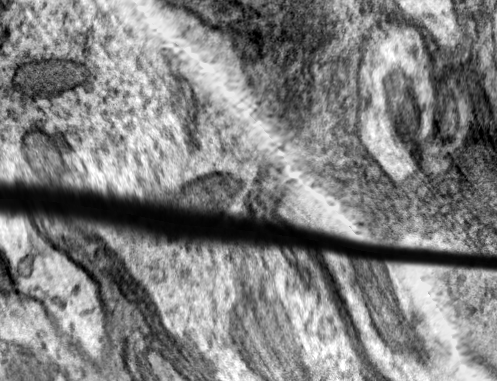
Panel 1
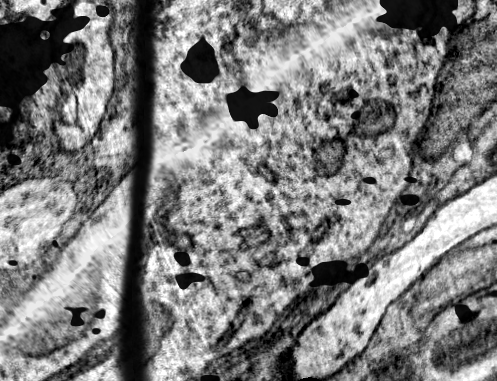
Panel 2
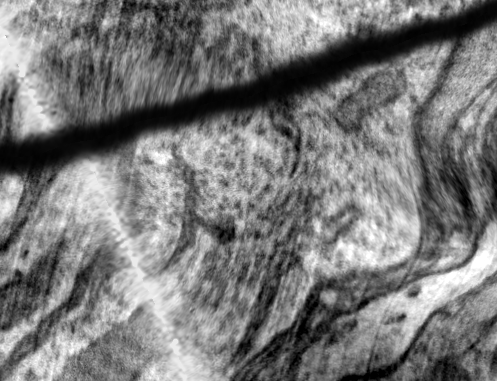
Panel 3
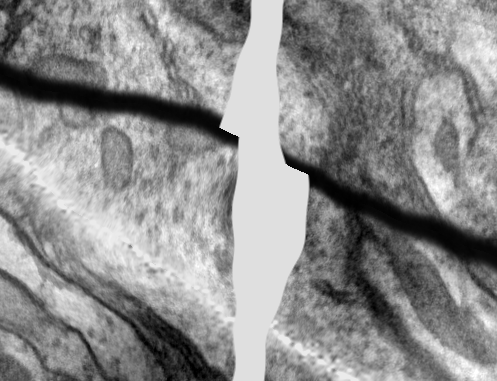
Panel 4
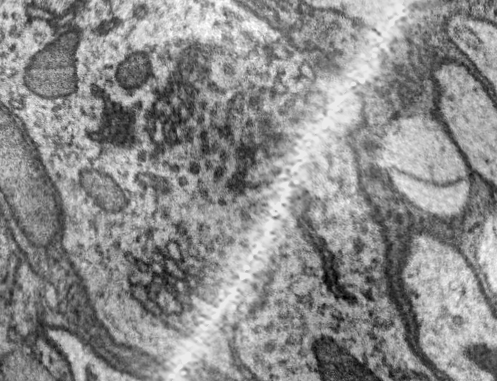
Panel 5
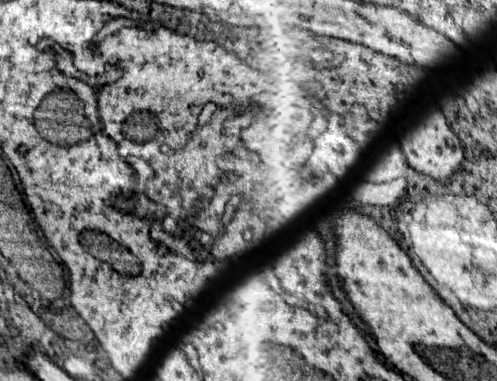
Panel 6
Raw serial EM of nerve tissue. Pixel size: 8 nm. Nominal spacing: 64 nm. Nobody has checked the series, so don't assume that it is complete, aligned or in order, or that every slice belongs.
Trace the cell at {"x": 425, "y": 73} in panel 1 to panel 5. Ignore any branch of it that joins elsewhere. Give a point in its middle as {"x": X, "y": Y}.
{"x": 474, "y": 121}

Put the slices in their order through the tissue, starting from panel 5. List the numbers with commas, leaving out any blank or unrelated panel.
5, 6, 3, 2, 4, 1

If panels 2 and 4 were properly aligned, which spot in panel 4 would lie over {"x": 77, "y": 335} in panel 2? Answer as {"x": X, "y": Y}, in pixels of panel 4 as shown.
{"x": 448, "y": 343}

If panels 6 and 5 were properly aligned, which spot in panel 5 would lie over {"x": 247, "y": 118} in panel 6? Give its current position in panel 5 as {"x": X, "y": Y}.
{"x": 232, "y": 61}

